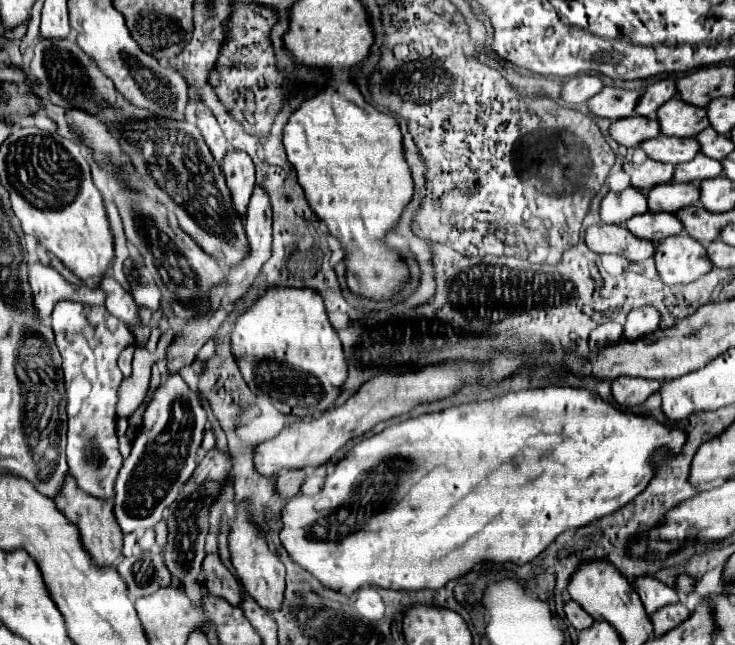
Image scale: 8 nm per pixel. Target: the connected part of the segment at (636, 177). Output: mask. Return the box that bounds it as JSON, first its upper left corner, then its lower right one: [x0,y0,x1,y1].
[622,159,674,191]

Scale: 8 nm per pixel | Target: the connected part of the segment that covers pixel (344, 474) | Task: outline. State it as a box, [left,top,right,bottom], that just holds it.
[280,385,686,595]

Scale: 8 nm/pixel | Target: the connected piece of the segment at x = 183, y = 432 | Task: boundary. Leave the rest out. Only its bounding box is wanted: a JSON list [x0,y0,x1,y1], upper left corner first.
[114,375,206,533]

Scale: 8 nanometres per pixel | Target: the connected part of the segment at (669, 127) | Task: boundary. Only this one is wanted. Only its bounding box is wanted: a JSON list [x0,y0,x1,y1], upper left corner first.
[656,97,710,137]

